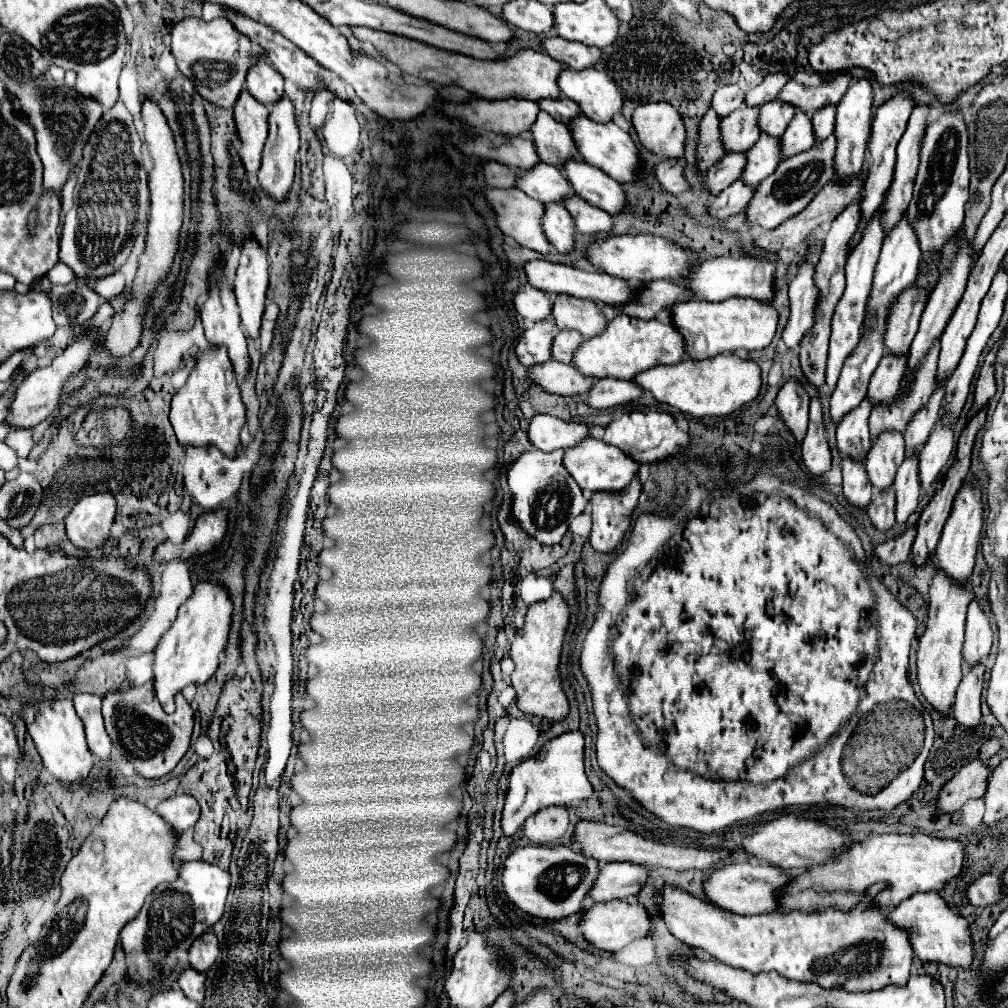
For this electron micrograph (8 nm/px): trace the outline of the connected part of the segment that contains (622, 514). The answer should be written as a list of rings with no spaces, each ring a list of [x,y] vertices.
[[[635,478],[621,492],[595,492],[591,496],[593,506],[593,530],[591,546],[597,552],[613,552],[621,546],[623,536],[631,524],[631,514],[641,494],[641,482]]]

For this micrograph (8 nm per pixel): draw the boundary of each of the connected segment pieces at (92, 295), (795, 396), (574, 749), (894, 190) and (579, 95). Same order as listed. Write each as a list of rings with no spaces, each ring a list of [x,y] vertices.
[[[47,278],[33,284],[35,290],[45,290],[53,298],[53,318],[57,326],[83,326],[91,320],[101,304],[101,296],[85,284],[55,286]]]
[[[787,380],[775,398],[775,406],[777,406],[779,416],[783,418],[785,426],[791,430],[791,434],[795,436],[797,446],[799,446],[803,436],[805,436],[805,430],[807,430],[809,394],[795,380]]]
[[[579,730],[567,732],[547,742],[537,756],[513,768],[509,778],[509,792],[503,806],[505,836],[515,836],[525,824],[525,820],[543,808],[571,806],[579,800],[589,800],[593,796],[593,786],[583,766],[583,746],[585,746],[585,738]]]
[[[919,104],[913,108],[907,130],[903,138],[899,140],[897,146],[897,164],[895,164],[895,174],[893,182],[889,188],[889,196],[885,202],[885,230],[891,230],[895,222],[901,218],[903,210],[911,202],[913,196],[913,184],[915,184],[915,172],[919,170],[919,146],[923,140],[923,132],[927,128],[927,118],[929,118],[931,106],[929,104]]]
[[[587,68],[581,72],[565,70],[559,76],[561,94],[577,102],[583,114],[595,122],[611,122],[623,108],[619,88],[599,70]]]

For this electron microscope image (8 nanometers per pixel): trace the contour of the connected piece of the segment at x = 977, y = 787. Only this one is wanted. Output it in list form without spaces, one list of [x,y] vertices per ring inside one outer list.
[[[983,760],[969,762],[943,786],[939,806],[945,812],[957,812],[967,800],[983,796],[987,790],[987,776],[991,776],[991,770]]]

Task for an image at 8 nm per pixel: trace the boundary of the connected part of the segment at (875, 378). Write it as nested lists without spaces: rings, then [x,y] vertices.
[[[907,356],[881,358],[877,370],[871,376],[869,394],[867,394],[873,406],[875,406],[875,400],[883,400],[883,404],[891,404],[891,400],[895,400],[897,390],[899,390],[899,380],[905,372],[905,364],[907,364]]]

